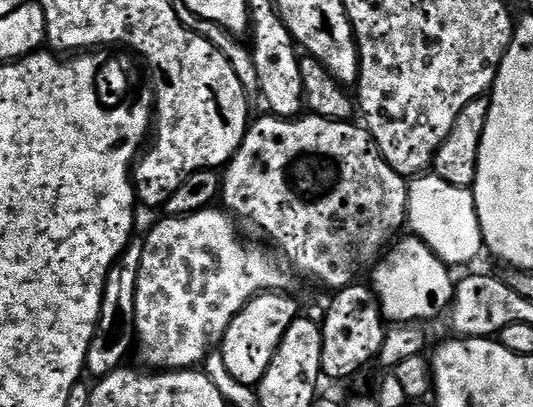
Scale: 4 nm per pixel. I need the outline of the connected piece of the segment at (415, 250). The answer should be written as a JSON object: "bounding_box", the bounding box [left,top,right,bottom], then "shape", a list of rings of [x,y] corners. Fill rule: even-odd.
{"bounding_box":[370,234,456,324],"shape":[[[414,234],[396,239],[382,253],[381,259],[374,265],[370,287],[379,300],[384,321],[391,324],[414,324],[428,322],[434,316],[448,311],[455,298],[456,281],[451,281],[452,269],[437,256],[429,245]]]}

